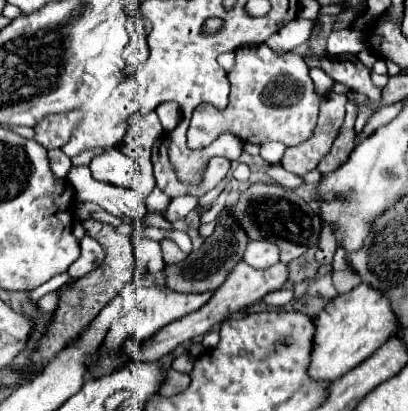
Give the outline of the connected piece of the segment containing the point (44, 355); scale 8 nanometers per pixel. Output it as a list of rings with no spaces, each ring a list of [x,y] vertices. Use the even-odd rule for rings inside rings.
[[[84,220],[84,230],[90,238],[94,238],[96,242],[100,242],[100,246],[104,248],[104,252],[108,254],[108,266],[100,266],[94,272],[90,272],[88,276],[82,276],[80,280],[68,284],[58,298],[58,308],[48,324],[48,332],[44,336],[44,340],[40,340],[38,350],[32,354],[34,362],[38,360],[50,360],[52,356],[56,356],[72,338],[76,338],[76,334],[88,326],[98,312],[120,292],[120,286],[128,284],[134,280],[134,270],[136,270],[136,260],[134,260],[134,242],[130,236],[122,236],[118,234],[116,226],[100,222],[100,220]]]

